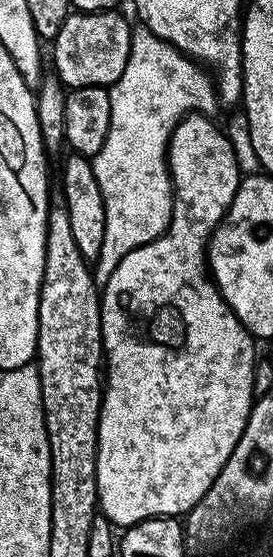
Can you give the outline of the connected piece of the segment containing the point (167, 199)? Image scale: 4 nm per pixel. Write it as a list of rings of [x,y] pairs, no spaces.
[[[144,26],[133,28],[131,50],[123,74],[109,88],[111,98],[111,130],[103,150],[92,157],[99,190],[103,190],[103,206],[107,218],[107,234],[103,234],[103,250],[92,269],[93,279],[104,286],[115,266],[123,262],[131,250],[150,244],[165,233],[173,216],[173,179],[169,176],[169,140],[180,120],[190,114],[213,114],[219,108],[219,97],[214,77],[198,61],[192,60],[175,46],[159,38]]]

